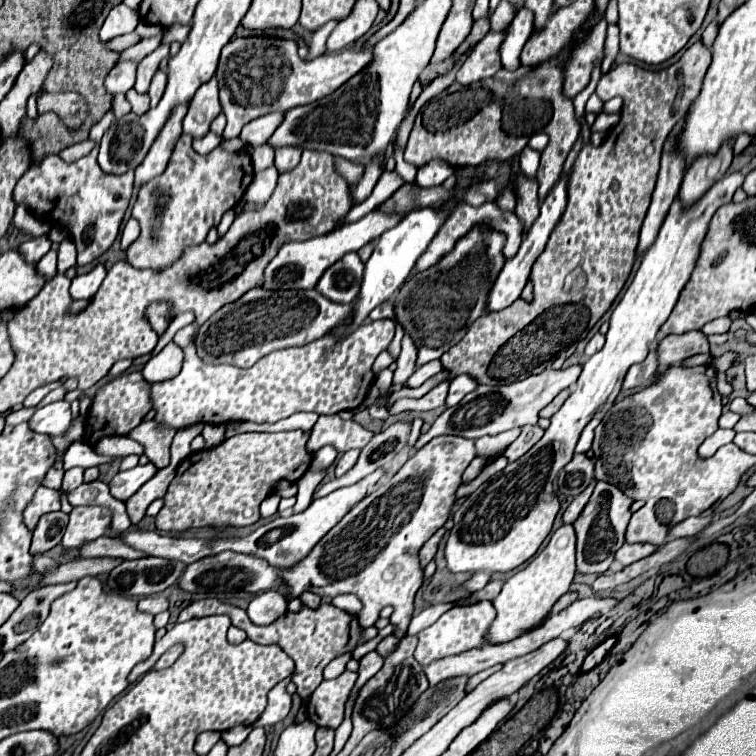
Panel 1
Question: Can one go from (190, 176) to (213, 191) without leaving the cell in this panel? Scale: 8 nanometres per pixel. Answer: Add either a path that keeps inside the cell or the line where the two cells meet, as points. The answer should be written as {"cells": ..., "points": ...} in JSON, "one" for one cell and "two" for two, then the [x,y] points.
{"cells":"one","points":[[201,183]]}

